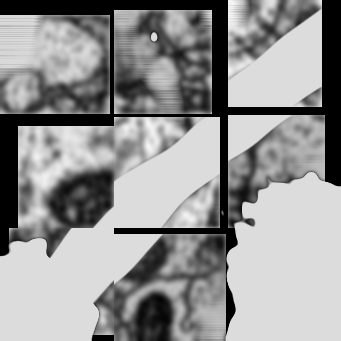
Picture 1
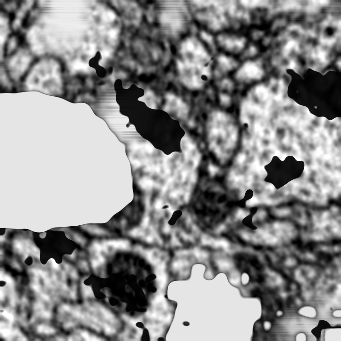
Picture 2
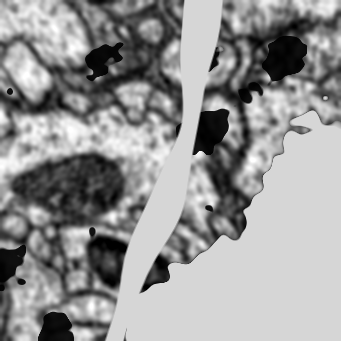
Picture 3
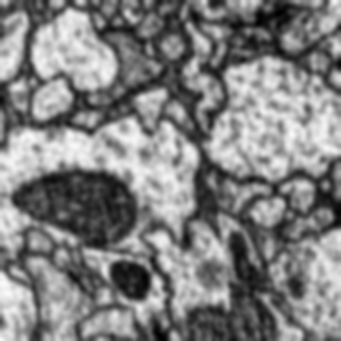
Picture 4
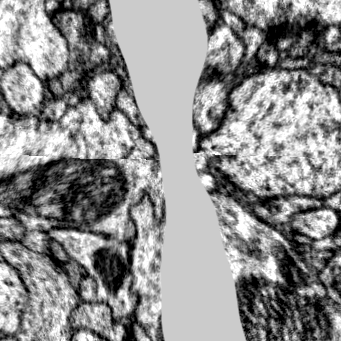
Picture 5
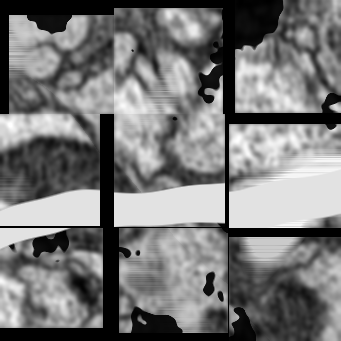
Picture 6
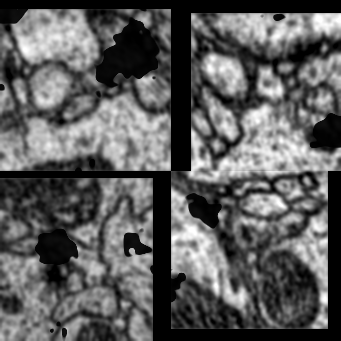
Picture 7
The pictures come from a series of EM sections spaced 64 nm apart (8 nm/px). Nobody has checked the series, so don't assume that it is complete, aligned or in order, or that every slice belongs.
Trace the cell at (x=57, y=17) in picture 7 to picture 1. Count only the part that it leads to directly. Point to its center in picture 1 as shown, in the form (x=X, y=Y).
(x=67, y=55)

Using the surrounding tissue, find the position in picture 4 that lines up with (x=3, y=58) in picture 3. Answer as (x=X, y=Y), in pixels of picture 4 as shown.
(x=35, y=89)

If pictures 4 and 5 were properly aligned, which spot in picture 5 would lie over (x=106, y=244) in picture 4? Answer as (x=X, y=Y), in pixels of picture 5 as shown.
(x=92, y=225)

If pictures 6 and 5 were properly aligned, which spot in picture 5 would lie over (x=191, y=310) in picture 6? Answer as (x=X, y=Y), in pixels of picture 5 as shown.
(x=150, y=306)

